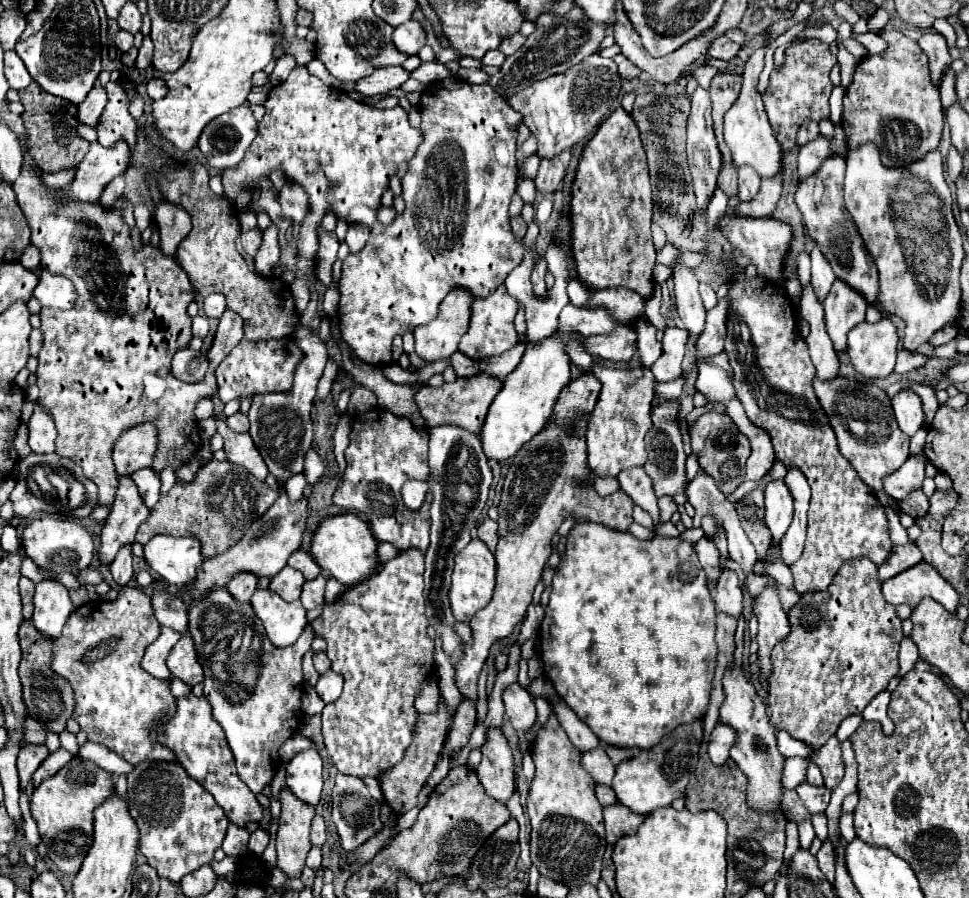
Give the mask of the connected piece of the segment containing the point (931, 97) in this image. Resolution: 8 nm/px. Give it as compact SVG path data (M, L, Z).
M882 30L880 36L888 48L882 54L864 56L858 64L854 80L846 88L842 128L850 150L864 142L874 142L884 166L910 166L938 148L944 128L944 108L938 86L930 82L930 66L918 42L900 30Z

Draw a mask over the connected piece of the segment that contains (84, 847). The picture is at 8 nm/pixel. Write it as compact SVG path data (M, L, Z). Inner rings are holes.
M72 758L58 774L34 788L30 812L38 824L42 842L48 846L48 858L64 874L74 876L80 870L80 864L92 846L92 812L112 794L112 788L112 774L82 758Z

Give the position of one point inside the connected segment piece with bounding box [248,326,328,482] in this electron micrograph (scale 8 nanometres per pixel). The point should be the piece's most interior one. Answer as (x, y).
(280, 425)

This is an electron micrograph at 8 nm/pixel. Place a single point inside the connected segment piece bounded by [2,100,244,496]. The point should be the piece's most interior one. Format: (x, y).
(132, 303)

